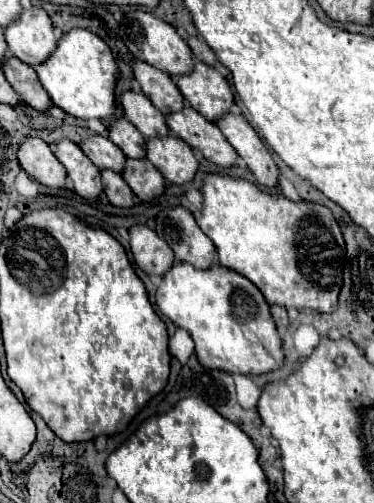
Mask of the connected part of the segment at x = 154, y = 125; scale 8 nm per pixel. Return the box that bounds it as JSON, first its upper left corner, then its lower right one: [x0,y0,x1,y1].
[121,90,169,138]

